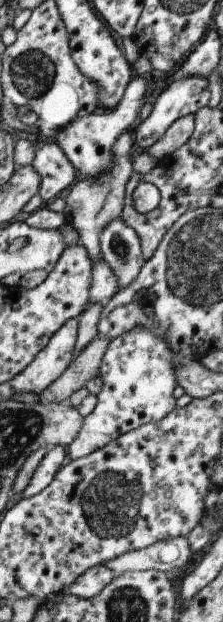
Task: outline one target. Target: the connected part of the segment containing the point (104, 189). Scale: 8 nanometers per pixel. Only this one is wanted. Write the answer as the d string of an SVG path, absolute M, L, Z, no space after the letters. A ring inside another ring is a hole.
M128 132L120 133L110 149L109 170L104 171L96 179L84 177L70 189L70 193L65 198L66 205L64 205L63 212L72 223L72 227L76 229L78 240L88 254L88 259L90 259L91 263L96 263L96 261L102 259L102 253L100 253L100 233L102 233L102 228L108 225L108 221L120 217L124 203L125 185L130 179L130 175L134 172L131 158L135 149L136 147L132 143Z

